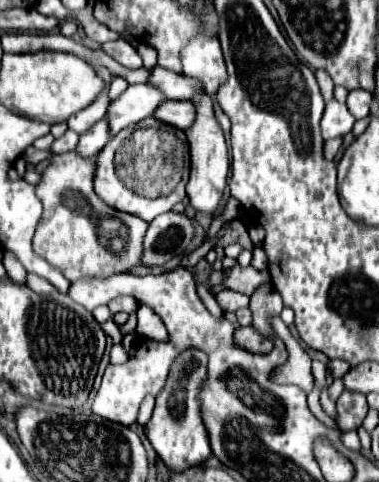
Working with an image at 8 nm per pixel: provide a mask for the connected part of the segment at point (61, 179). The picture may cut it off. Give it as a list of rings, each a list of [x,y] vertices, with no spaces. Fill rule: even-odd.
[[[34,146],[24,152],[24,160],[32,164],[38,164],[48,156],[54,156],[52,164],[44,170],[42,182],[36,186],[44,214],[34,236],[34,250],[50,264],[60,268],[70,282],[84,276],[104,278],[136,266],[140,262],[142,236],[148,224],[134,214],[112,210],[112,206],[98,198],[92,186],[96,176],[96,158],[80,158],[76,152],[36,152]]]

